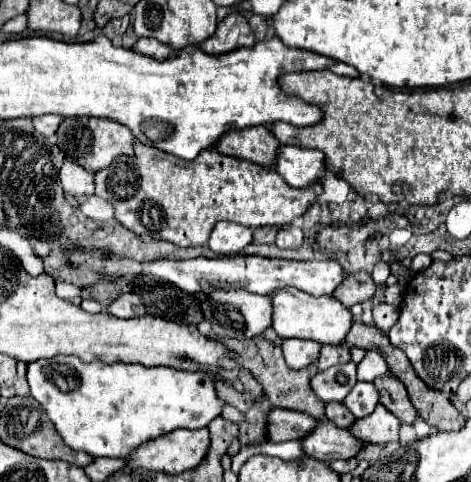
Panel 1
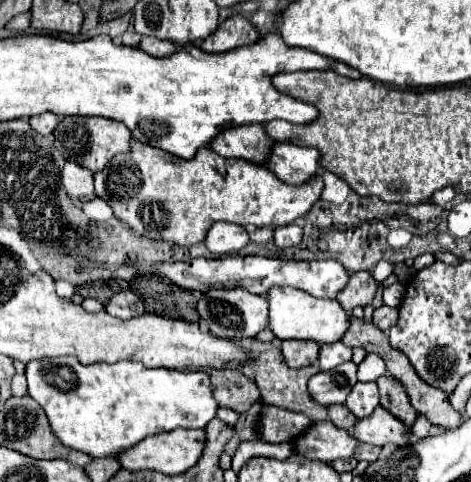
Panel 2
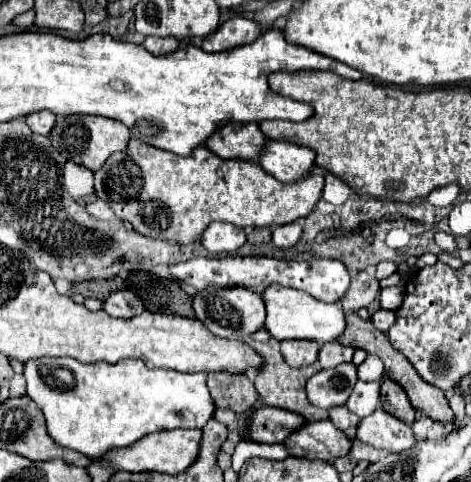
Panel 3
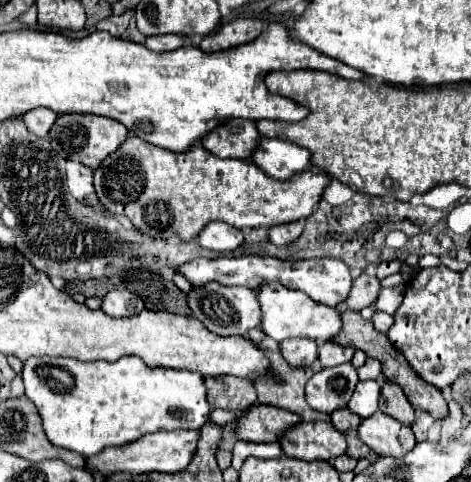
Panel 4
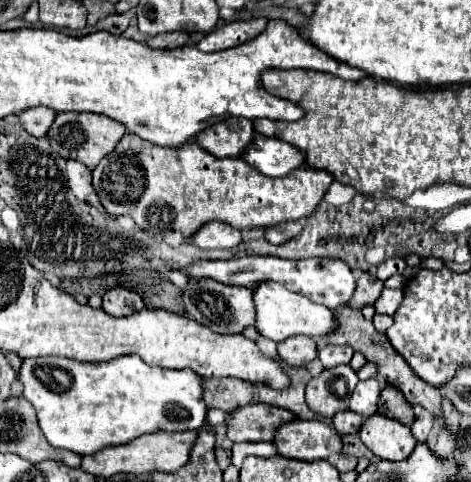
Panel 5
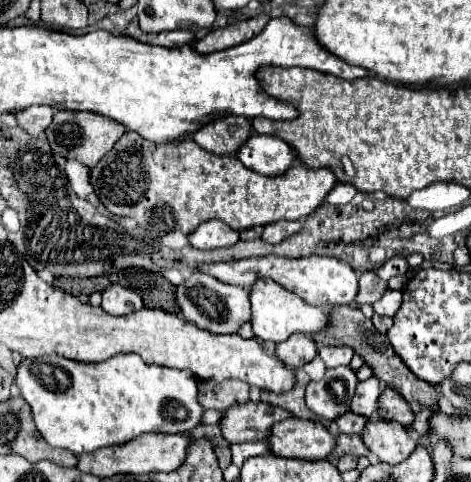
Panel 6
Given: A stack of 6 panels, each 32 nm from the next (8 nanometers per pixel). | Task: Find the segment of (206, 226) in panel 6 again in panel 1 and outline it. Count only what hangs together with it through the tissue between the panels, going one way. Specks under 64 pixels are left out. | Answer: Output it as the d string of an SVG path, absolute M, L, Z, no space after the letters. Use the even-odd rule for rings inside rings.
M220 222L212 230L208 246L216 254L232 256L232 254L240 254L250 242L252 242L252 230L248 226L234 224L234 222Z

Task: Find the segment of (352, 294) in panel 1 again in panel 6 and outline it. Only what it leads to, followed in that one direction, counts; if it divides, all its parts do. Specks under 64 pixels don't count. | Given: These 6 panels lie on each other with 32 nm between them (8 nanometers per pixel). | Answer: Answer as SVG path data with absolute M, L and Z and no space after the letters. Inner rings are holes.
M362 272L358 278L358 294L354 298L354 304L374 304L382 298L386 288L386 282L380 280L374 272Z

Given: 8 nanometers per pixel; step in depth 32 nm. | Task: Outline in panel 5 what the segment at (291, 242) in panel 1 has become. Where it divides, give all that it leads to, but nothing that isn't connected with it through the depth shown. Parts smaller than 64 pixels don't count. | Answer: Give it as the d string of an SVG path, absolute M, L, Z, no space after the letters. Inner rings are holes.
M282 222L266 228L266 240L272 244L284 244L302 232L302 222Z

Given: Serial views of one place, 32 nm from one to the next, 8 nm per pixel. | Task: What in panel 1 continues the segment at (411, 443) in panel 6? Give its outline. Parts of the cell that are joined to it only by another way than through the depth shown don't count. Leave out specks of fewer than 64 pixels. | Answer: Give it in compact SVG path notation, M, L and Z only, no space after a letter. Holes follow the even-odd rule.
M376 404L374 412L354 420L350 432L356 438L362 438L370 444L388 444L388 442L398 442L398 428L400 420L392 412L388 412L382 404Z

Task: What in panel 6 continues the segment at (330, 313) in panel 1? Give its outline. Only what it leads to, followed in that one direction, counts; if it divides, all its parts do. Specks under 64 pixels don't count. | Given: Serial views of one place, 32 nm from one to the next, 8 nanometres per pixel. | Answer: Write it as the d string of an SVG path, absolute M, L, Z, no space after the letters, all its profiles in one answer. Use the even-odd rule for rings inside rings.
M258 280L250 288L250 300L252 300L252 328L254 334L262 340L270 342L284 342L292 334L306 334L316 336L328 328L328 310L322 306L310 306L300 296L288 292L284 286L276 284L274 280Z

